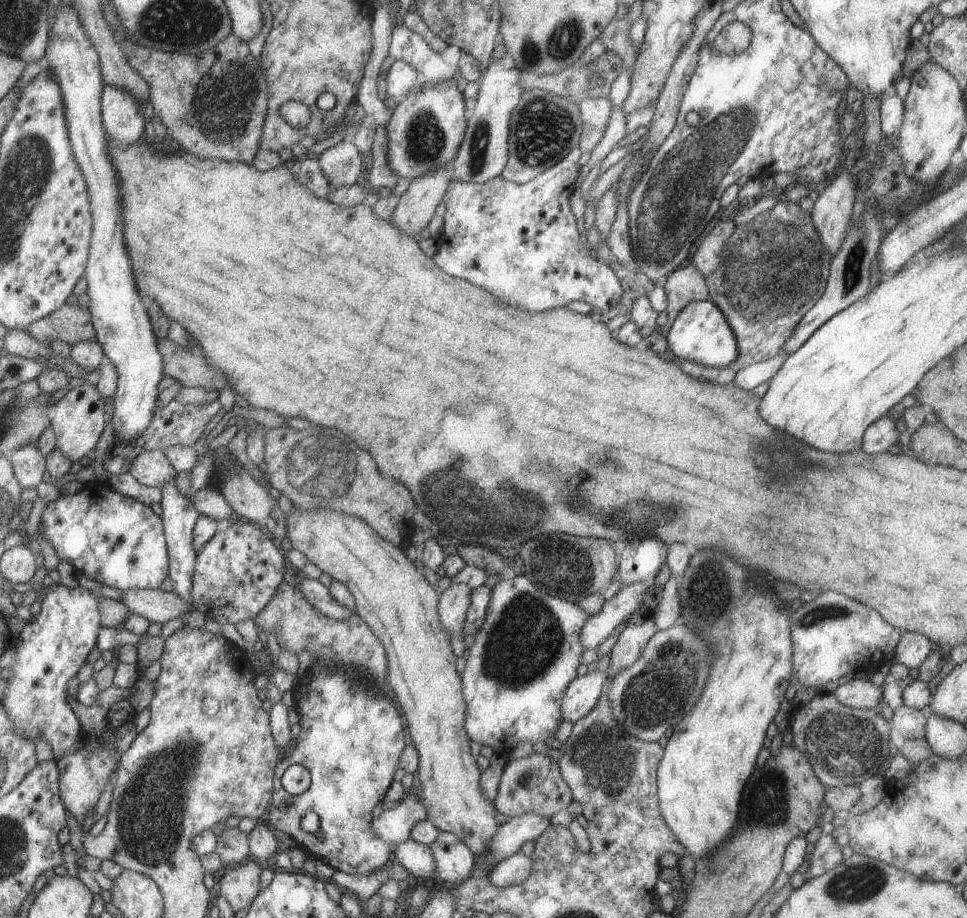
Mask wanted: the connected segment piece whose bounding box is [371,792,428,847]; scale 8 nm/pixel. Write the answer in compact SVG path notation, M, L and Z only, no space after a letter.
M408 792L396 808L383 811L378 818L371 820L371 824L374 834L393 847L410 839L414 824L427 818L421 796Z

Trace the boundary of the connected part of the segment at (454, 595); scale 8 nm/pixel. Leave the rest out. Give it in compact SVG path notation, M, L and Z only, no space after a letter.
M451 584L447 589L440 591L438 616L440 624L450 636L454 655L462 657L464 647L464 622L471 604L472 587L468 584Z

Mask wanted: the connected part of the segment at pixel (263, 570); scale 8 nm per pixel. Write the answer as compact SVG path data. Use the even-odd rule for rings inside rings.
M237 519L224 532L218 532L214 538L205 544L197 554L194 574L192 576L192 604L198 611L206 613L220 625L238 624L253 619L266 608L272 600L280 583L285 580L284 553L274 545L267 532L259 529L254 523Z

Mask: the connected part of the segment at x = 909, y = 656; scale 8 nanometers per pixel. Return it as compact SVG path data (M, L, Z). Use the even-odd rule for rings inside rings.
M904 632L894 650L894 663L904 664L907 668L919 668L935 649L933 642L924 634Z

